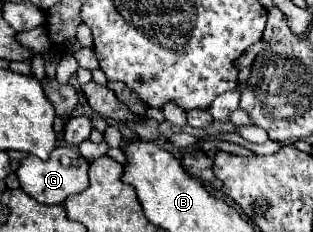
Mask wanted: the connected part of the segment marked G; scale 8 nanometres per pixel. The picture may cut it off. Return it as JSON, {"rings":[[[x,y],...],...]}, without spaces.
{"rings":[[[58,146],[52,150],[48,160],[26,156],[16,170],[20,188],[40,204],[62,204],[68,196],[82,192],[88,186],[88,162],[80,156],[74,146]]]}

